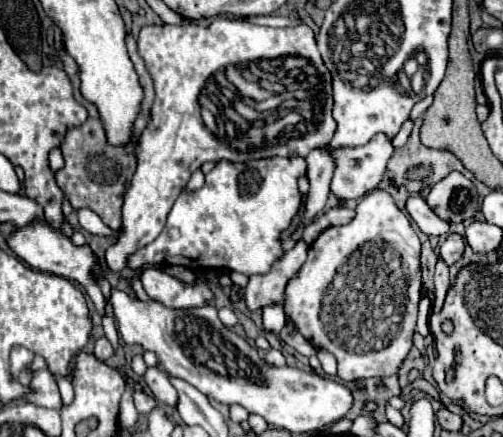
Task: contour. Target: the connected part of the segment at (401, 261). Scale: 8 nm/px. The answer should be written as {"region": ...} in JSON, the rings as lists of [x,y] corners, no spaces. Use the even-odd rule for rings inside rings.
{"region":[[[383,189],[367,193],[355,211],[357,215],[349,225],[329,227],[315,239],[309,247],[305,265],[297,277],[289,281],[285,299],[285,313],[289,313],[297,329],[315,347],[329,349],[335,355],[337,377],[347,383],[369,377],[391,377],[399,371],[403,359],[413,347],[417,305],[421,299],[421,243],[407,215],[399,211],[393,197]],[[401,281],[405,287],[397,289],[397,283]]]}

